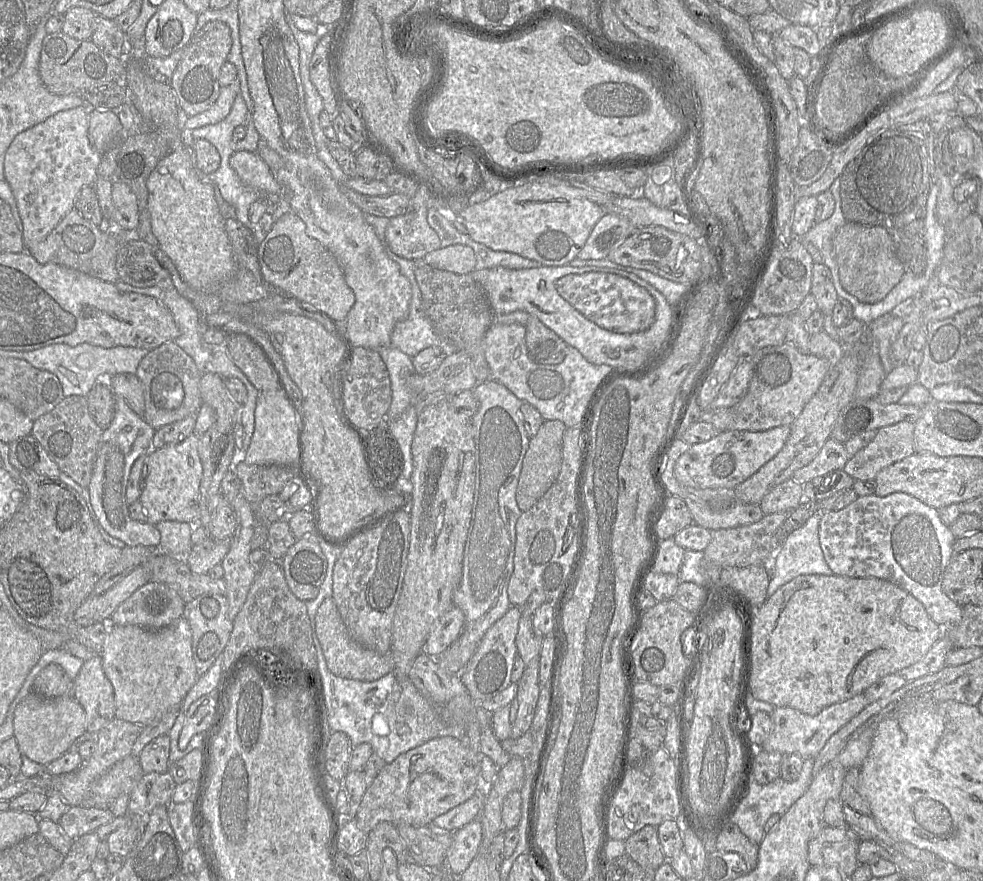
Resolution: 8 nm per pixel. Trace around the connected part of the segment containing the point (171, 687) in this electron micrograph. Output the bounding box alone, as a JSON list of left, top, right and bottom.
[101,616,199,726]

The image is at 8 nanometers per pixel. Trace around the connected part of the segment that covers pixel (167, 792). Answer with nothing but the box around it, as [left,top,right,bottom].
[129,773,177,815]

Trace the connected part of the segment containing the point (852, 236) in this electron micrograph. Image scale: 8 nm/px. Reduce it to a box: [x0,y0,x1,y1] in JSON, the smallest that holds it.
[833,222,905,303]

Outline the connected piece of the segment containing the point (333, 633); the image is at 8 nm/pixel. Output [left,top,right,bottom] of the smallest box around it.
[315,597,394,682]

